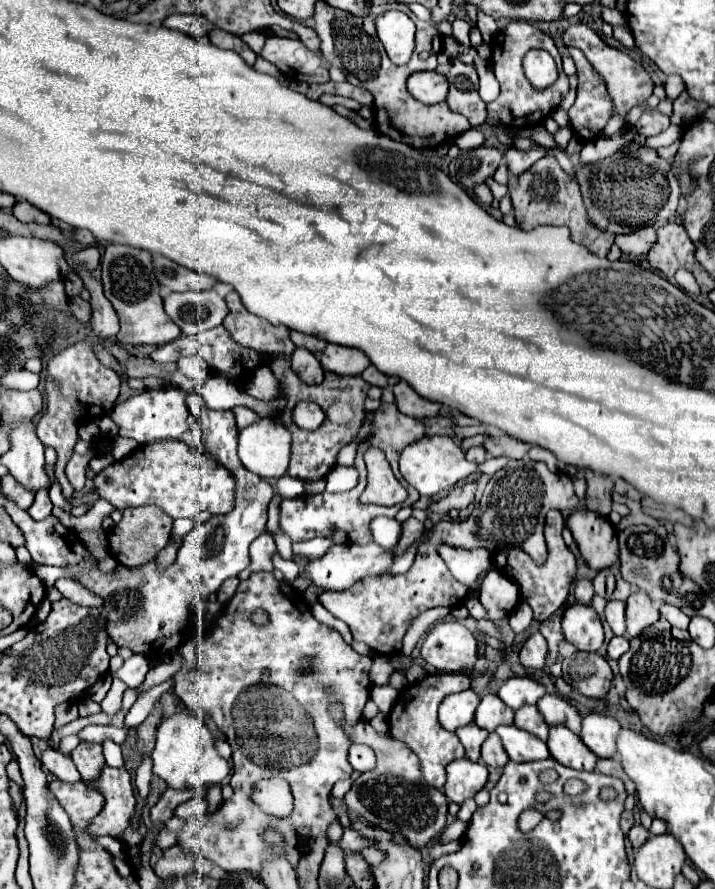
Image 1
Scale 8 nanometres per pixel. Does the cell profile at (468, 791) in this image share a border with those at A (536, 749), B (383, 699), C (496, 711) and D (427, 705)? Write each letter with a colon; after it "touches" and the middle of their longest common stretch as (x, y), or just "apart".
A: apart
B: apart
C: apart
D: touches (446, 771)

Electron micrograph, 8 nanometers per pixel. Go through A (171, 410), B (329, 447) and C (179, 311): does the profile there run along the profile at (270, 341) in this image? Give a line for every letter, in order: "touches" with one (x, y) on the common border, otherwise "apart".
A: apart
B: touches (278, 356)
C: touches (227, 308)

